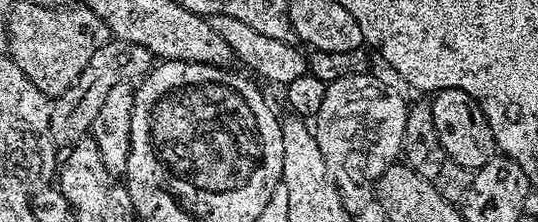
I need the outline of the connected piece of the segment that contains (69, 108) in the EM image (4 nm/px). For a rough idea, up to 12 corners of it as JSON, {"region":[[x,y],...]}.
{"region":[[102,44],[52,102],[57,147],[87,139],[114,84],[153,65],[142,44]]}

